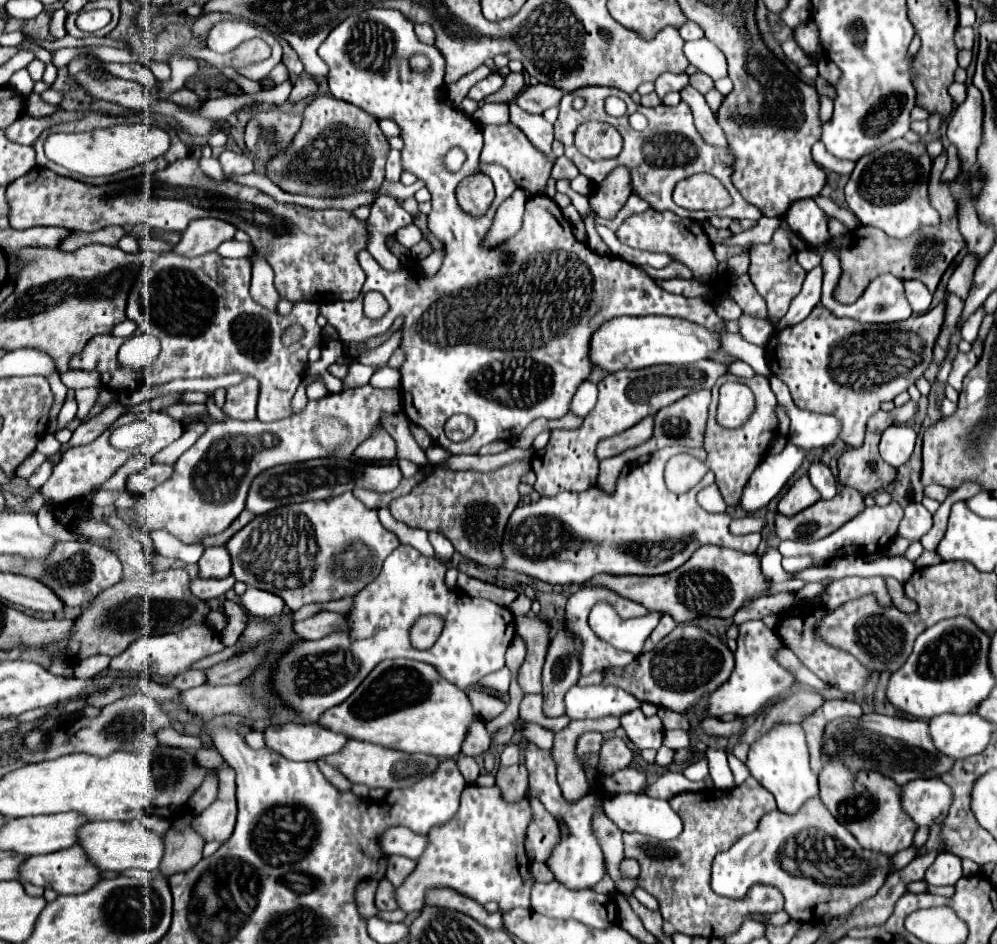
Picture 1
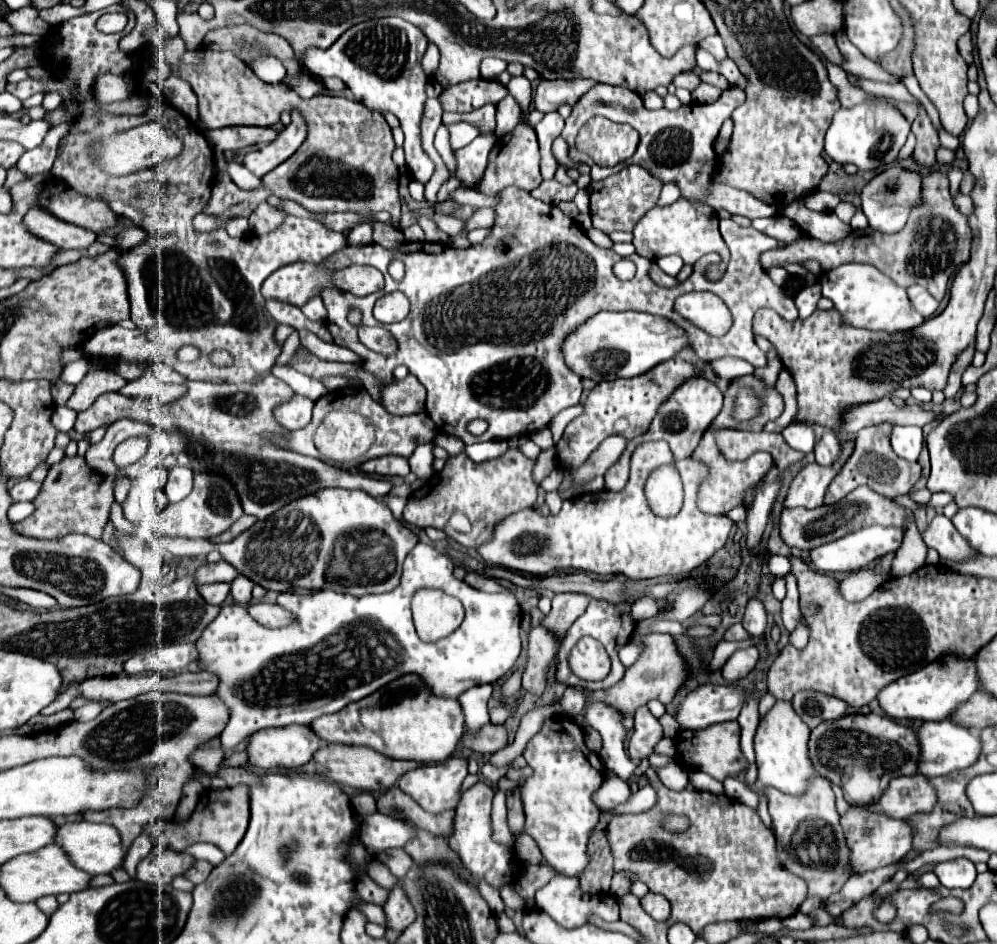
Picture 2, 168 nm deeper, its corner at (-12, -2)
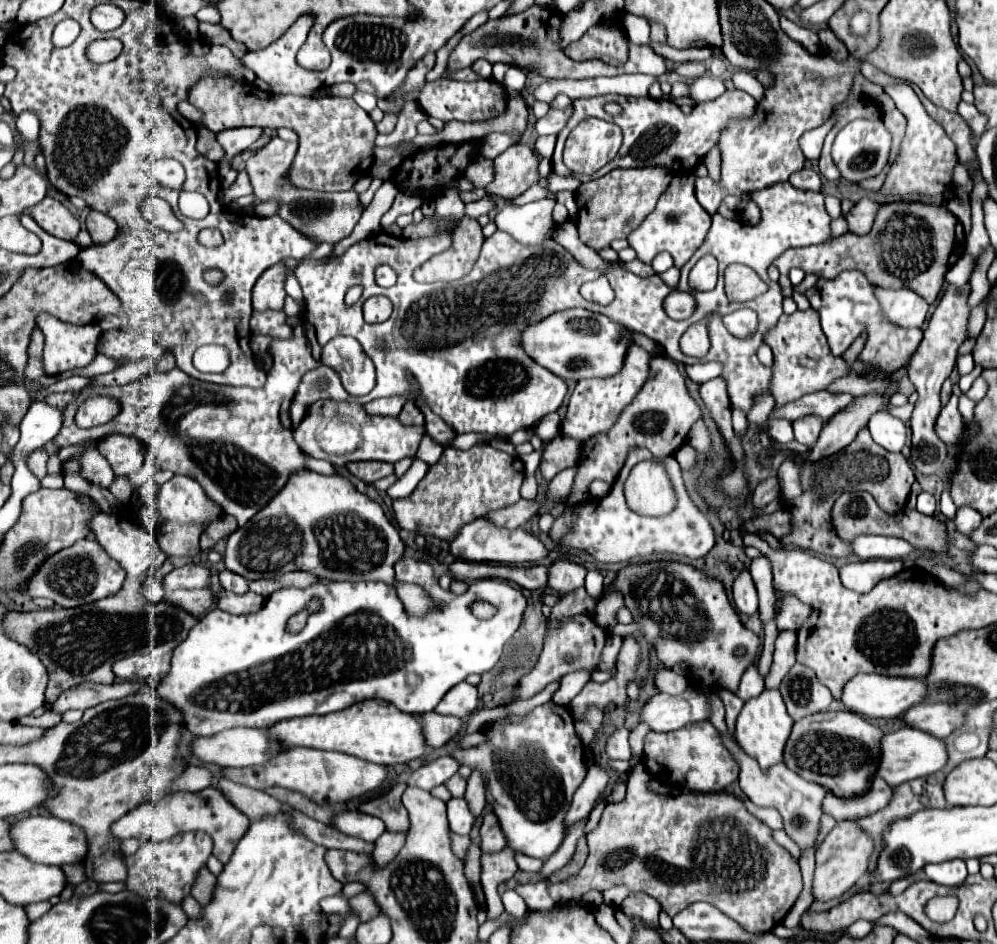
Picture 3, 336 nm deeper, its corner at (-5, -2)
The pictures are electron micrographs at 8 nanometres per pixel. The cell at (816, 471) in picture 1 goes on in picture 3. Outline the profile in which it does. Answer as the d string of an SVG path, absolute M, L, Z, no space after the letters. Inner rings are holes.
M805 417L799 421L793 421L793 431L795 431L795 439L807 447L813 447L817 443L817 437L821 435L823 429L823 421L817 417Z

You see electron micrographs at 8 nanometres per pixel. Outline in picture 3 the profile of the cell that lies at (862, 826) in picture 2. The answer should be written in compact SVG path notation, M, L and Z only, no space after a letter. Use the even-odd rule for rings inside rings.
M839 821L825 837L825 841L819 845L815 859L817 869L813 877L813 897L817 901L829 901L835 897L841 897L857 879L861 879L869 871L869 859L873 855L875 843L869 839L869 833L863 833L861 825L857 821Z

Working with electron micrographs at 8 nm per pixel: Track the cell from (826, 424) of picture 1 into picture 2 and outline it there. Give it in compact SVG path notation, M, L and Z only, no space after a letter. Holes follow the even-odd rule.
M794 423L794 425L788 425L788 429L782 431L782 437L786 439L786 443L796 449L796 451L802 451L802 453L810 453L814 451L814 443L816 443L816 437L814 437L814 431L804 425L804 423Z

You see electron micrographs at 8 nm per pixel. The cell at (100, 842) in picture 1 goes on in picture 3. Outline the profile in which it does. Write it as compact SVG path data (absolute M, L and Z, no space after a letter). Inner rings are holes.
M29 817L29 819L21 819L17 823L13 823L11 829L13 841L15 841L15 849L19 853L23 853L25 857L29 857L31 861L37 863L45 863L45 865L77 865L83 863L89 851L89 843L85 833L81 833L81 829L77 829L77 825L69 825L67 821L61 821L57 817Z

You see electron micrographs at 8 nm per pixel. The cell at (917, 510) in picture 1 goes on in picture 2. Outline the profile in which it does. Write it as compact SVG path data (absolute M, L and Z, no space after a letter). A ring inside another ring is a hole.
M938 515L934 521L928 523L928 529L922 533L922 539L928 547L936 549L940 557L954 563L968 561L980 555L978 549L970 549L970 543L956 531L952 521L944 515Z

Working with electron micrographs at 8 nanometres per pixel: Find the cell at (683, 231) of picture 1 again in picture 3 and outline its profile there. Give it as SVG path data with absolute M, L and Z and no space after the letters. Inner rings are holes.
M693 173L675 175L669 189L659 197L653 213L649 213L649 217L629 233L627 241L635 249L639 261L651 263L657 253L667 251L675 259L675 267L681 269L691 259L691 255L703 245L705 235L711 227L711 215L695 199L693 181L695 181Z

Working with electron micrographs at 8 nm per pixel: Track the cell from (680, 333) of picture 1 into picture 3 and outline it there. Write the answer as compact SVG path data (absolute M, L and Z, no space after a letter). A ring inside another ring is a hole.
M565 309L553 313L541 323L527 327L521 337L521 345L527 355L565 381L617 375L625 363L629 341L633 341L633 337L625 325L589 309Z

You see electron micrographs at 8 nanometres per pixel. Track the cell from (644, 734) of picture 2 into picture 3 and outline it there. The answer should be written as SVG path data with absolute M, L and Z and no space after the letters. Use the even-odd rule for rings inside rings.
M621 727L619 731L615 731L613 735L607 737L605 741L605 751L611 759L623 759L629 761L631 759L631 745L629 745L629 729Z

